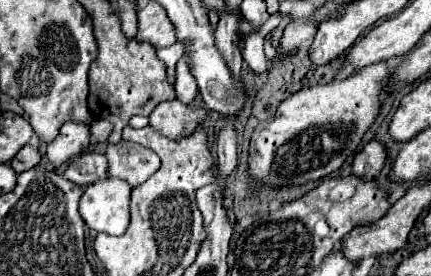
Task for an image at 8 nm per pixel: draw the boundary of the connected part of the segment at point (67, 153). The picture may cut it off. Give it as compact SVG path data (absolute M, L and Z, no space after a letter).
M67 122L61 126L59 136L47 146L47 158L51 164L61 166L89 146L89 126L79 122Z

